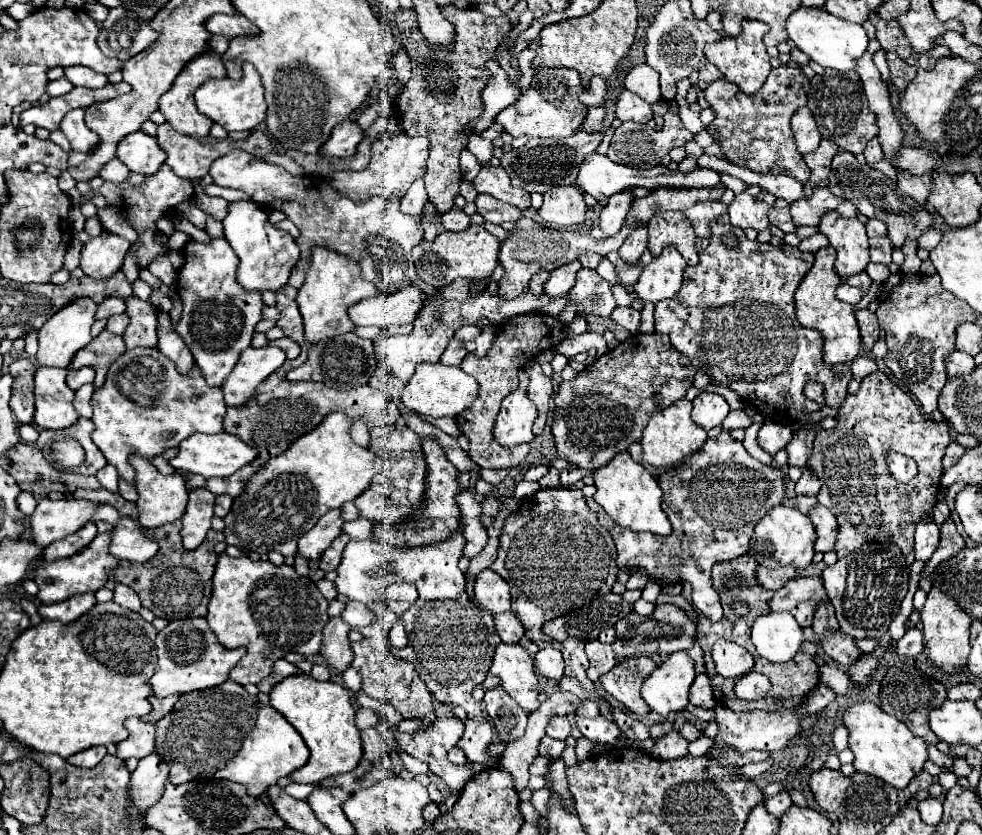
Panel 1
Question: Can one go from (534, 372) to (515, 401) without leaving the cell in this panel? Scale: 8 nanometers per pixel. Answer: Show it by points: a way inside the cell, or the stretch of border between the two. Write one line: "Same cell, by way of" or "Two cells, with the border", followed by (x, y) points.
Two cells, with the border (526, 391), (528, 398), (530, 398), (531, 403), (535, 404), (538, 411), (538, 419), (533, 425), (535, 437)

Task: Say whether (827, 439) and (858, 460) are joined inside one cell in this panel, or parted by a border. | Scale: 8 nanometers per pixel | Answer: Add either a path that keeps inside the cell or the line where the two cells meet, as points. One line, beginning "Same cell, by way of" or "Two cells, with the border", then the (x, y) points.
Same cell, by way of (850, 438)

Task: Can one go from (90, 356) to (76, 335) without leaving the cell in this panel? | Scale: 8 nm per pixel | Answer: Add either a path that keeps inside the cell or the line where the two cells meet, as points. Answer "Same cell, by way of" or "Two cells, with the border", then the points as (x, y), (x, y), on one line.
Two cells, with the border (69, 369), (69, 367), (73, 364), (74, 356), (77, 356), (77, 353), (79, 351), (82, 351), (82, 348), (85, 348), (93, 339)

